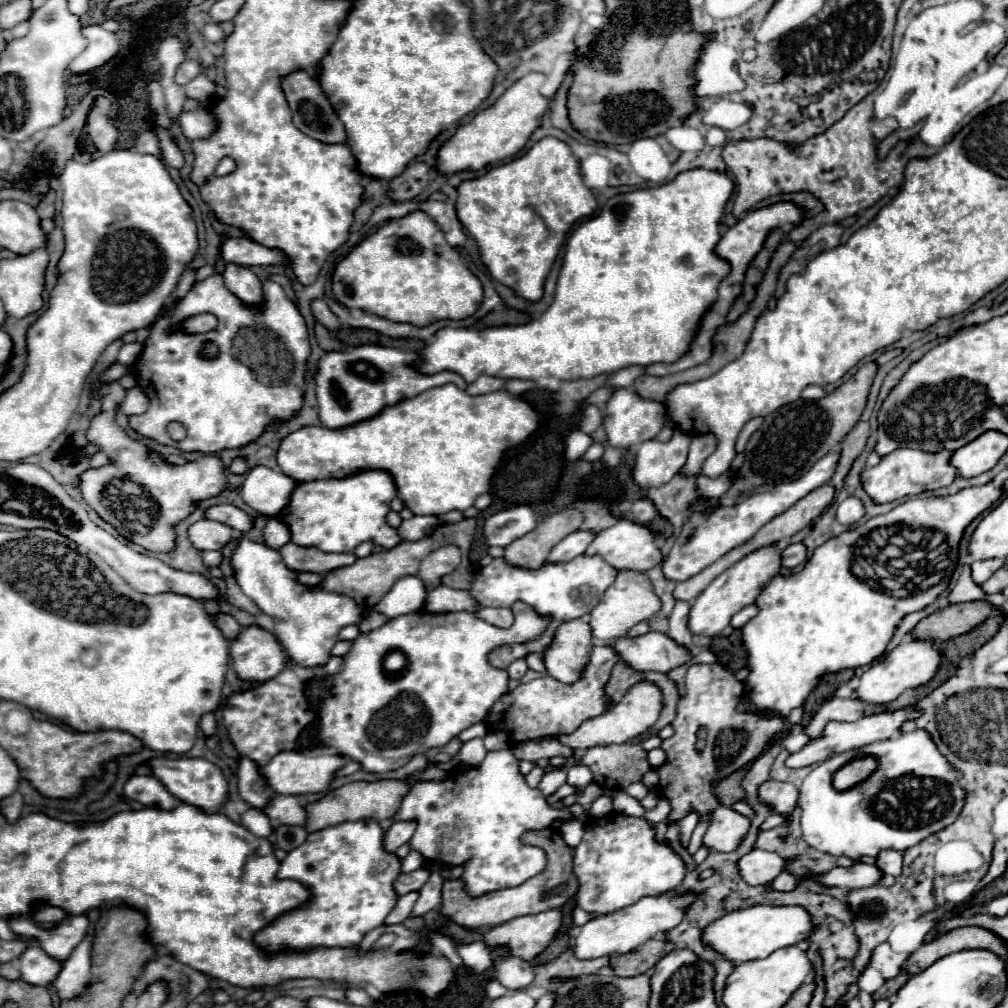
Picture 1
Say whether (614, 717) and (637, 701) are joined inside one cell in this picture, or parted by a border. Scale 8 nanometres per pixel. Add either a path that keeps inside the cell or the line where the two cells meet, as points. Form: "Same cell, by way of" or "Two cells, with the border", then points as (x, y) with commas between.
Same cell, by way of (628, 713)

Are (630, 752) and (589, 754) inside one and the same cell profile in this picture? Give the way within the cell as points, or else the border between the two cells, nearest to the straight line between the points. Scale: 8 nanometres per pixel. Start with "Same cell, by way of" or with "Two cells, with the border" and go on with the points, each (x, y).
Same cell, by way of (609, 754)

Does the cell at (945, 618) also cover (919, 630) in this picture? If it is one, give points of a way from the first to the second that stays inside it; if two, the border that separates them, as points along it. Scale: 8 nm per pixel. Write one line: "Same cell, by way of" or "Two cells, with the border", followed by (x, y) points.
Same cell, by way of (932, 626)

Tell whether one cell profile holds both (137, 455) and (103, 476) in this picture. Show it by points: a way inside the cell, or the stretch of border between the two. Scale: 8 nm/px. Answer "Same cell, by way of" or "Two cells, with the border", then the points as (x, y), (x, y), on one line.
Same cell, by way of (114, 471)

